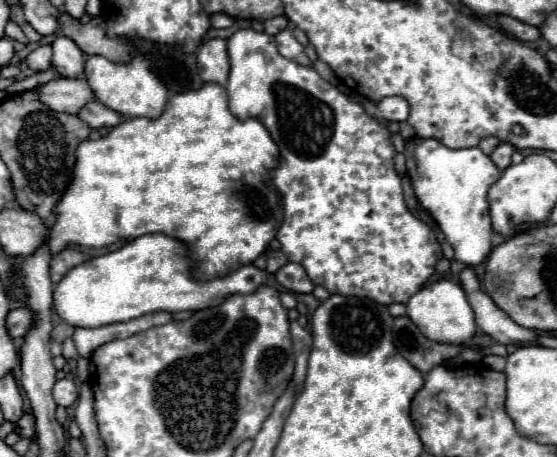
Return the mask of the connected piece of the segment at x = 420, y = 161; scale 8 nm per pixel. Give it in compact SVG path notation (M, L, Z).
M410 138L406 142L406 164L420 204L438 222L446 242L454 248L454 258L466 266L478 266L492 248L492 224L486 194L500 178L500 170L480 148L452 150L434 138Z

